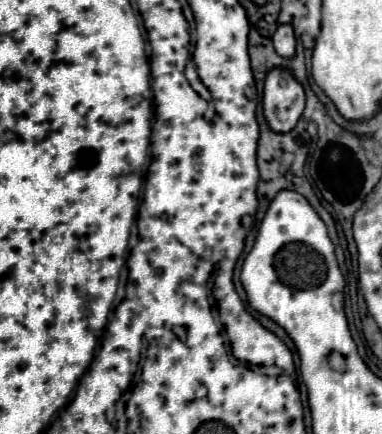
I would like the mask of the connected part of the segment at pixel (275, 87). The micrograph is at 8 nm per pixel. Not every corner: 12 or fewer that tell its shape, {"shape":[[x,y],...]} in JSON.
{"shape":[[287,69],[265,79],[263,115],[271,131],[289,133],[305,91]]}

